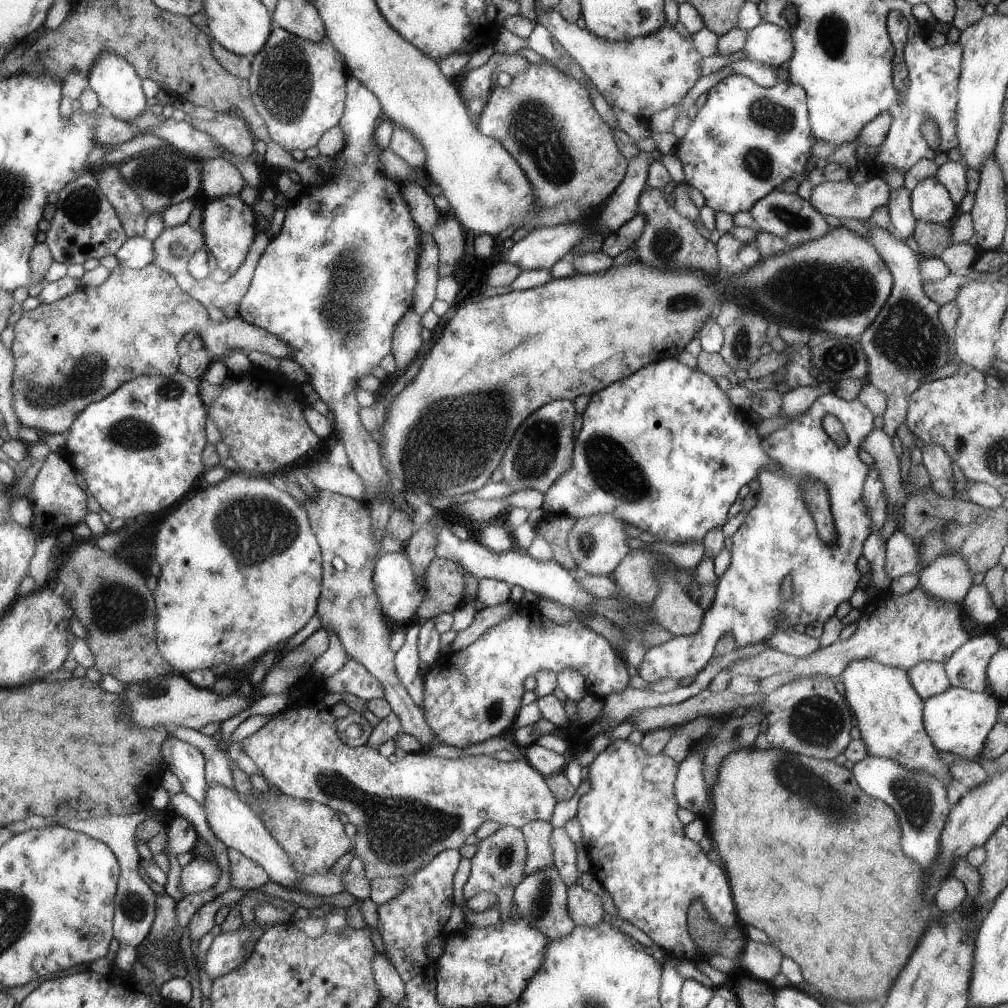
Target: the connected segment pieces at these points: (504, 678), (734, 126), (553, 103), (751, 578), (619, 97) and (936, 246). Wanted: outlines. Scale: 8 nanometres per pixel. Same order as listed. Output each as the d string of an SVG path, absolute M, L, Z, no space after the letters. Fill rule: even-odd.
M520 603L510 618L490 627L486 634L480 636L468 648L438 658L423 677L421 708L431 731L440 743L469 749L488 739L494 739L494 736L504 735L512 726L520 708L522 694L525 693L524 680L535 676L538 671L546 669L559 673L564 669L577 670L584 675L588 692L605 699L612 693L622 692L628 687L630 674L627 666L627 661L616 652L607 637L589 629L587 625L578 621L563 625L554 624L542 616L536 606Z
M728 71L725 77L717 84L714 84L714 86L707 92L706 103L698 112L696 118L689 122L687 133L684 138L679 140L675 154L683 164L684 182L688 184L690 188L697 188L702 192L706 205L712 208L714 212L724 211L733 216L733 214L740 211L749 211L760 199L763 198L763 196L766 196L769 192L772 192L775 189L781 188L782 183L786 182L786 180L796 180L796 182L799 182L800 184L804 182L804 180L807 180L806 162L808 162L810 156L813 155L813 147L817 141L818 140L811 128L810 110L807 108L806 90L802 90L800 86L796 86L796 83L791 83L790 80L780 80L773 87L764 88L742 73Z
M522 61L508 86L496 85L478 119L482 132L500 141L500 144L519 161L523 171L528 172L528 178L539 198L537 218L526 226L529 231L568 221L592 220L592 216L597 216L600 204L614 194L626 178L626 160L616 148L610 126L594 110L586 88L577 79L560 72L555 65Z
M828 393L827 395L819 396L813 403L812 406L808 410L805 410L802 413L802 416L798 418L798 420L790 422L784 428L780 428L772 434L764 437L763 447L767 452L767 455L773 460L774 467L772 470L760 472L760 476L758 476L758 480L760 480L760 491L756 494L757 501L755 506L748 512L745 522L739 527L739 529L732 536L732 548L731 548L731 565L728 569L726 569L720 577L717 578L717 589L715 597L713 598L713 603L711 607L706 610L704 615L704 620L702 621L700 630L697 631L695 635L690 635L689 637L685 637L684 635L678 635L674 638L671 638L668 642L665 642L661 645L652 644L650 650L648 650L644 660L640 663L638 669L638 674L646 680L646 682L658 682L663 678L672 678L674 680L682 680L686 676L686 678L692 678L692 676L696 676L702 671L707 664L710 662L715 655L715 648L720 640L720 637L726 633L732 633L737 642L737 649L741 648L741 646L747 644L756 644L758 642L767 642L767 640L773 635L776 627L794 627L796 624L804 624L804 626L810 626L812 623L822 623L828 622L834 615L836 610L838 610L838 606L842 604L842 602L848 602L854 591L858 588L858 582L860 582L860 578L862 575L858 568L856 567L856 562L858 562L858 558L862 556L862 549L865 543L865 540L870 536L872 529L872 519L869 515L869 510L867 509L867 504L863 501L863 486L865 483L865 478L867 477L869 466L865 465L862 460L860 460L859 452L861 451L861 442L872 432L874 429L874 418L875 416L872 414L872 411L869 408L866 408L864 403L861 403L858 399L853 401L845 401L841 398L838 398L832 393ZM827 414L832 414L832 416L836 416L838 420L843 424L845 428L845 432L847 434L847 442L844 446L839 446L832 438L824 431L822 427L822 419ZM804 479L810 479L811 481L820 481L822 484L826 485L828 494L829 494L829 505L831 514L833 515L833 525L836 529L836 540L833 542L833 545L826 544L818 534L816 523L810 514L808 508L806 508L805 502L803 501L801 495L801 482ZM784 582L790 582L793 586L793 594L786 599L783 597L783 584Z
M557 8L537 14L536 22L544 25L554 42L559 42L581 66L583 74L613 110L623 110L638 119L658 117L668 106L681 102L702 76L702 56L694 47L693 35L680 34L670 23L663 24L662 28L651 35L611 41L567 21Z
M917 221L915 230L913 232L914 238L920 247L920 257L936 257L946 247L952 244L951 227L948 225L939 225L934 223L927 223L924 221Z

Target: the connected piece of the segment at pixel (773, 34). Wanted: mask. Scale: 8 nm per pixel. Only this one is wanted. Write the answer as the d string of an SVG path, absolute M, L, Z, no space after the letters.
M763 21L748 31L743 50L747 59L780 67L791 59L794 47L788 30Z

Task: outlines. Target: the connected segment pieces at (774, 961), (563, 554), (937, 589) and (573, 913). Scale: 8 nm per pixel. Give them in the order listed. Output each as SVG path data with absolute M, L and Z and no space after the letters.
M748 938L741 954L741 964L744 972L758 980L761 984L769 984L772 978L780 972L780 962L783 952L775 945L757 943Z
M545 512L545 515L535 524L534 528L552 547L554 560L569 571L578 568L569 544L570 532L577 520L578 518L572 515Z
M960 553L940 555L918 575L920 586L930 596L959 605L973 585L974 576Z
M580 884L568 887L567 909L570 918L581 927L597 925L606 919L601 896L584 889Z

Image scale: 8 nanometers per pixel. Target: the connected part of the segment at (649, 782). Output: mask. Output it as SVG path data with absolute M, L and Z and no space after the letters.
M616 739L609 744L602 752L599 752L595 760L590 763L588 778L592 781L592 789L580 798L577 819L582 827L582 842L588 851L588 856L592 865L592 875L597 879L599 884L612 895L614 904L618 909L619 915L624 920L631 922L645 932L660 948L667 952L668 955L679 957L680 959L695 960L700 954L697 952L694 941L688 930L688 907L694 900L702 899L708 912L717 920L717 923L725 929L738 922L738 908L734 901L734 893L731 891L730 880L726 880L724 870L718 866L718 863L710 862L706 854L698 843L690 842L684 836L684 826L677 815L679 803L676 798L675 780L678 776L679 763L673 758L666 756L663 752L659 755L652 755L644 752L640 745L629 742L628 739Z

